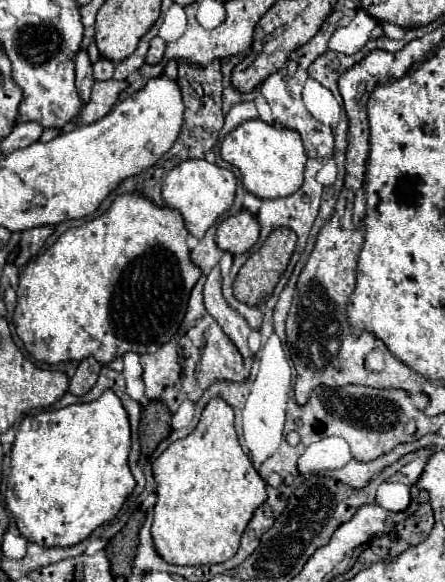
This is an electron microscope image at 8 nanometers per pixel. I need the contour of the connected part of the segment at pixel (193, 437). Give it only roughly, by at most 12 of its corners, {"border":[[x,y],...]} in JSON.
{"border":[[221,397],[153,461],[173,565],[237,553],[265,481]]}

